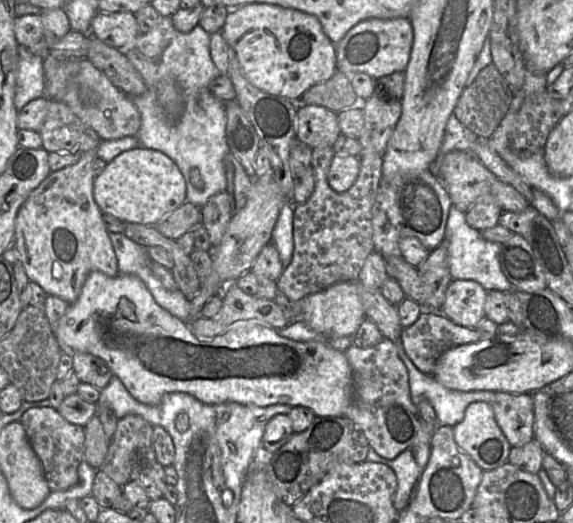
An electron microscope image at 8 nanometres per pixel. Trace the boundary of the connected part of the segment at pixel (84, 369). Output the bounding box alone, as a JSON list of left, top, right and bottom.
[72,352,114,390]

